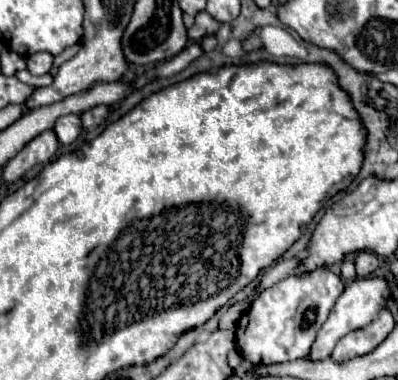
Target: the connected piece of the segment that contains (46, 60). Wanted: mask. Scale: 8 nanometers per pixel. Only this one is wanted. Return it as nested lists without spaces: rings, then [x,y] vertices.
[[[37,52],[33,56],[27,58],[27,70],[33,74],[33,76],[43,76],[51,70],[53,66],[53,56],[49,52]]]

